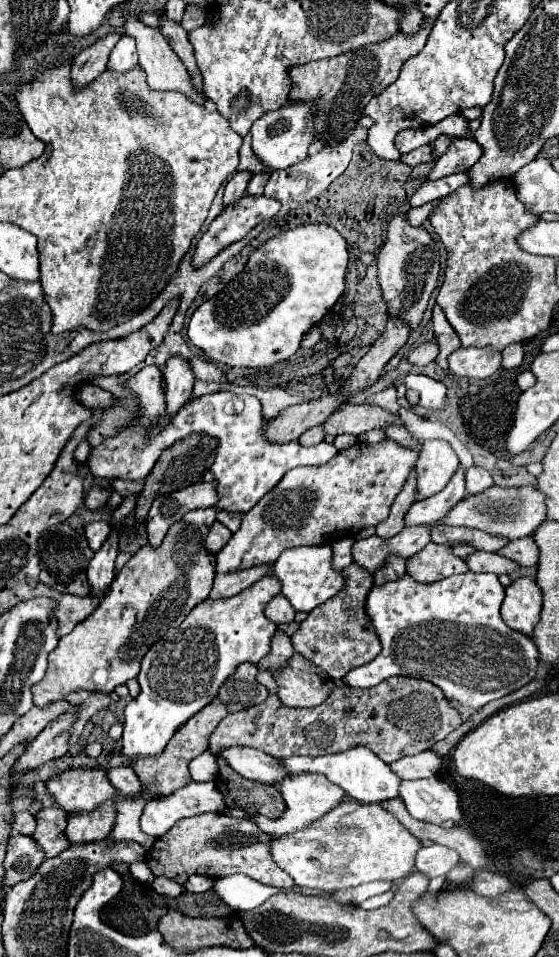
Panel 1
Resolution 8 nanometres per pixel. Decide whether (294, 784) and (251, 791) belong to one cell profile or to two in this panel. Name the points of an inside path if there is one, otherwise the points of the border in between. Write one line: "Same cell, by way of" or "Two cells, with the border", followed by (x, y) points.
Two cells, with the border (226, 807), (229, 809), (242, 809), (251, 816), (264, 815), (271, 820), (280, 819), (286, 811), (286, 804), (284, 804), (283, 796), (277, 785)

